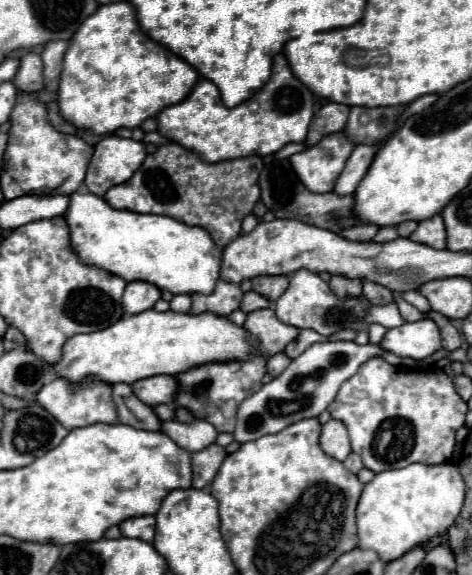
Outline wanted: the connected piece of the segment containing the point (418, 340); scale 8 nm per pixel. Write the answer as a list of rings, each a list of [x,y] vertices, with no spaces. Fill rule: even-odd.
[[[429,318],[419,322],[403,322],[401,326],[387,330],[381,344],[397,356],[423,360],[441,348],[439,328]]]

